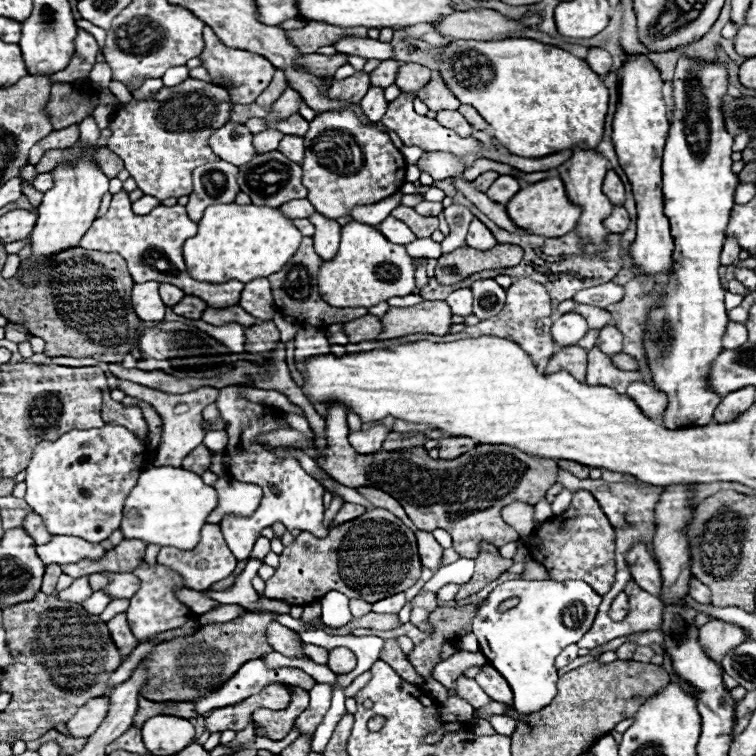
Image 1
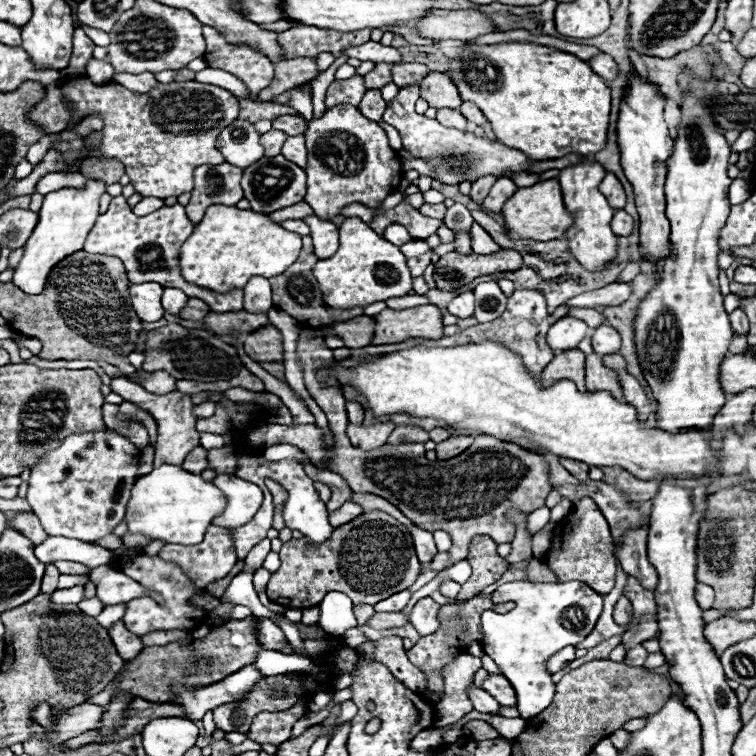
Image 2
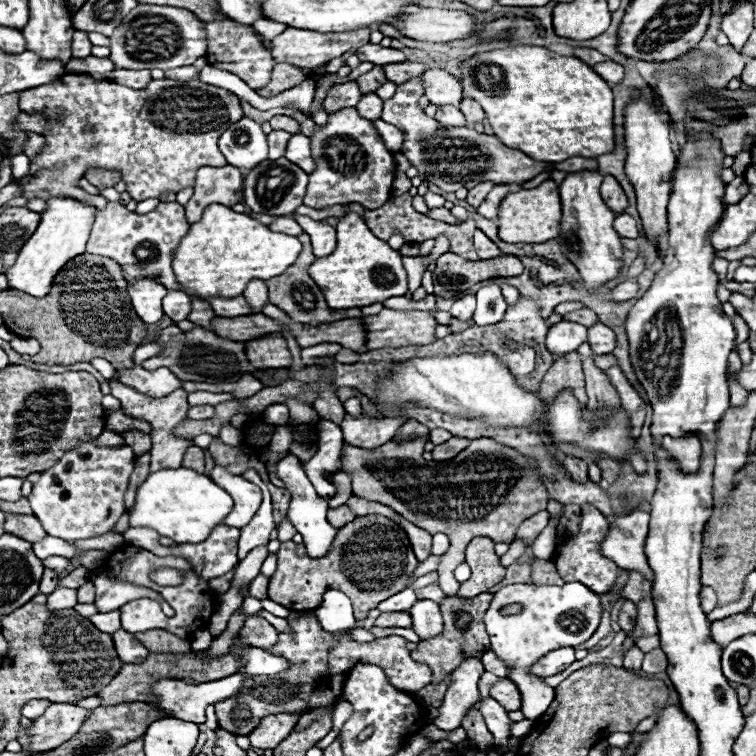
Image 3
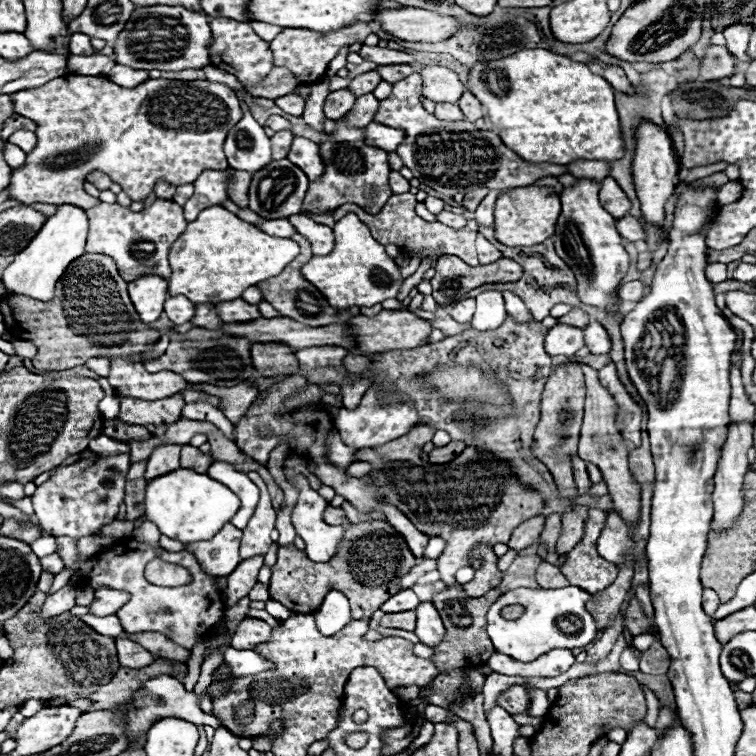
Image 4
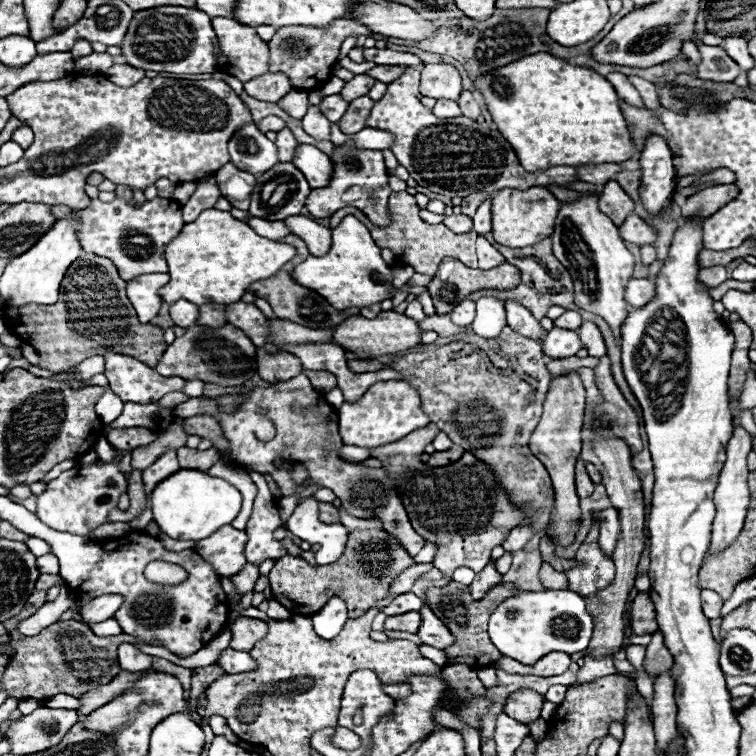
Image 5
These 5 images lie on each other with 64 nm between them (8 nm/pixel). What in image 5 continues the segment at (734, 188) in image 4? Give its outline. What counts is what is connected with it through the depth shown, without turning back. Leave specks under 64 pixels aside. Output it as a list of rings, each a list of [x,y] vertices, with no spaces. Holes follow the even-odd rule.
[[[722,184],[722,186],[712,186],[706,190],[700,190],[692,194],[686,204],[682,206],[682,216],[690,214],[702,214],[702,220],[712,216],[716,210],[720,210],[724,204],[732,202],[738,196],[736,184]]]

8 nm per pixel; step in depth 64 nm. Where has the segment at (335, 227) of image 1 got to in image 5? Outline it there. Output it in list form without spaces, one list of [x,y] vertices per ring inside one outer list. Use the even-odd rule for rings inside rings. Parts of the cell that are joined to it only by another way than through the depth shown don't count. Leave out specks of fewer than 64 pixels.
[[[288,216],[288,220],[284,222],[292,234],[300,236],[308,244],[308,250],[312,256],[324,256],[330,250],[332,246],[330,228],[320,226],[318,222],[306,216]]]

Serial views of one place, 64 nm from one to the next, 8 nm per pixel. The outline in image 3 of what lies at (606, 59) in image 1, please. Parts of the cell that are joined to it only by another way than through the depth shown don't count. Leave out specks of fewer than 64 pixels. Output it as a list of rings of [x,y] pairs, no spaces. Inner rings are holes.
[[[612,60],[600,62],[594,66],[594,70],[608,82],[608,84],[618,84],[624,78],[624,68]]]

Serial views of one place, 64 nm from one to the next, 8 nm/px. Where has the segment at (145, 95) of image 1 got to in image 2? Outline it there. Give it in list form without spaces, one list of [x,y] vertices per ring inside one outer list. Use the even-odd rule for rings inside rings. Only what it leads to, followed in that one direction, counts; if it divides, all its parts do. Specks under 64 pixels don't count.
[[[144,72],[144,74],[114,74],[114,80],[120,82],[124,88],[132,90],[132,92],[150,92],[152,88],[156,88],[156,78],[150,74],[150,72]]]

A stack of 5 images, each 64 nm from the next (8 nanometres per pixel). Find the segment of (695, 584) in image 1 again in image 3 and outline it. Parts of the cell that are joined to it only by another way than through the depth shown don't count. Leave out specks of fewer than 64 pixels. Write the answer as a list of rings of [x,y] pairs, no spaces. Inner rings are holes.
[[[702,586],[700,602],[702,602],[704,612],[712,612],[716,608],[716,594],[714,594],[714,590],[710,586]]]

